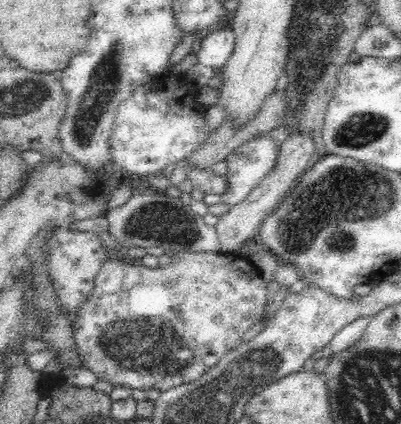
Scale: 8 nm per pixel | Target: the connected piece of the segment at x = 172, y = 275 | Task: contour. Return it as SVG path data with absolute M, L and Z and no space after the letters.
M177 252L173 257L173 262L169 266L149 267L142 263L131 262L124 264L119 260L109 260L103 263L101 271L95 280L96 288L92 296L84 303L84 306L72 318L72 329L76 351L83 368L89 369L99 380L109 381L113 386L125 386L129 388L139 388L148 391L152 388L159 388L161 391L179 386L180 384L190 383L201 379L213 366L216 366L227 354L228 350L235 348L241 337L253 324L260 322L264 316L265 304L267 304L267 284L263 279L259 279L259 272L247 257L242 257L236 252L223 255L222 253L213 254L211 252Z

